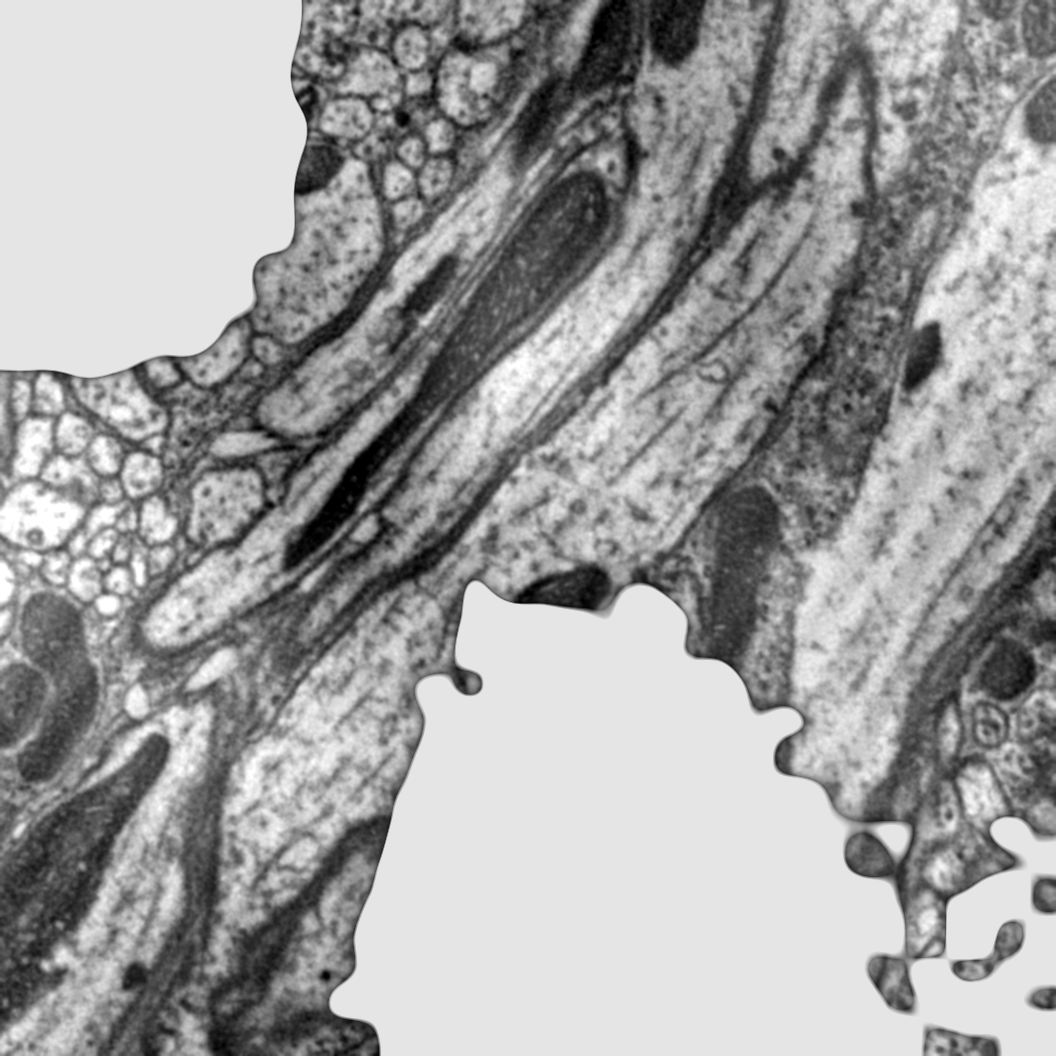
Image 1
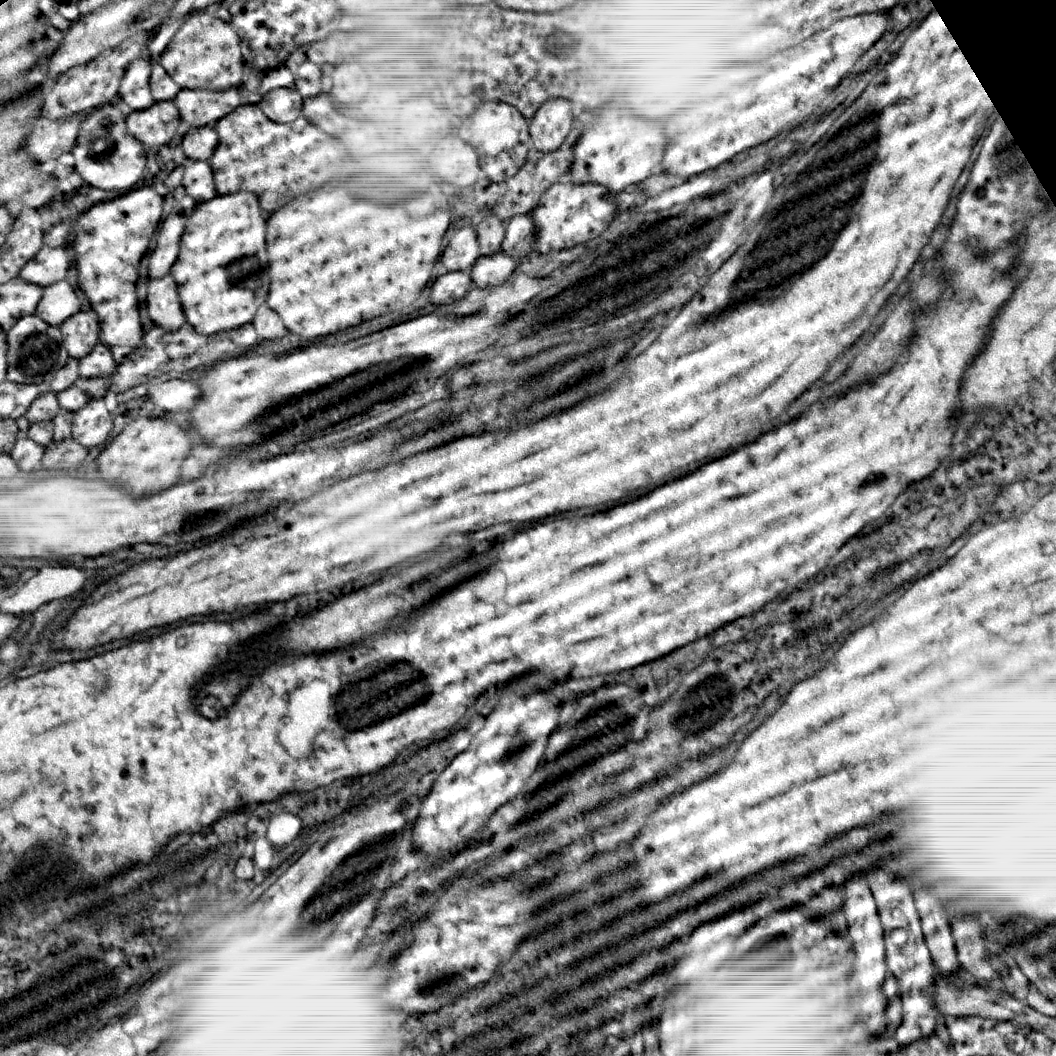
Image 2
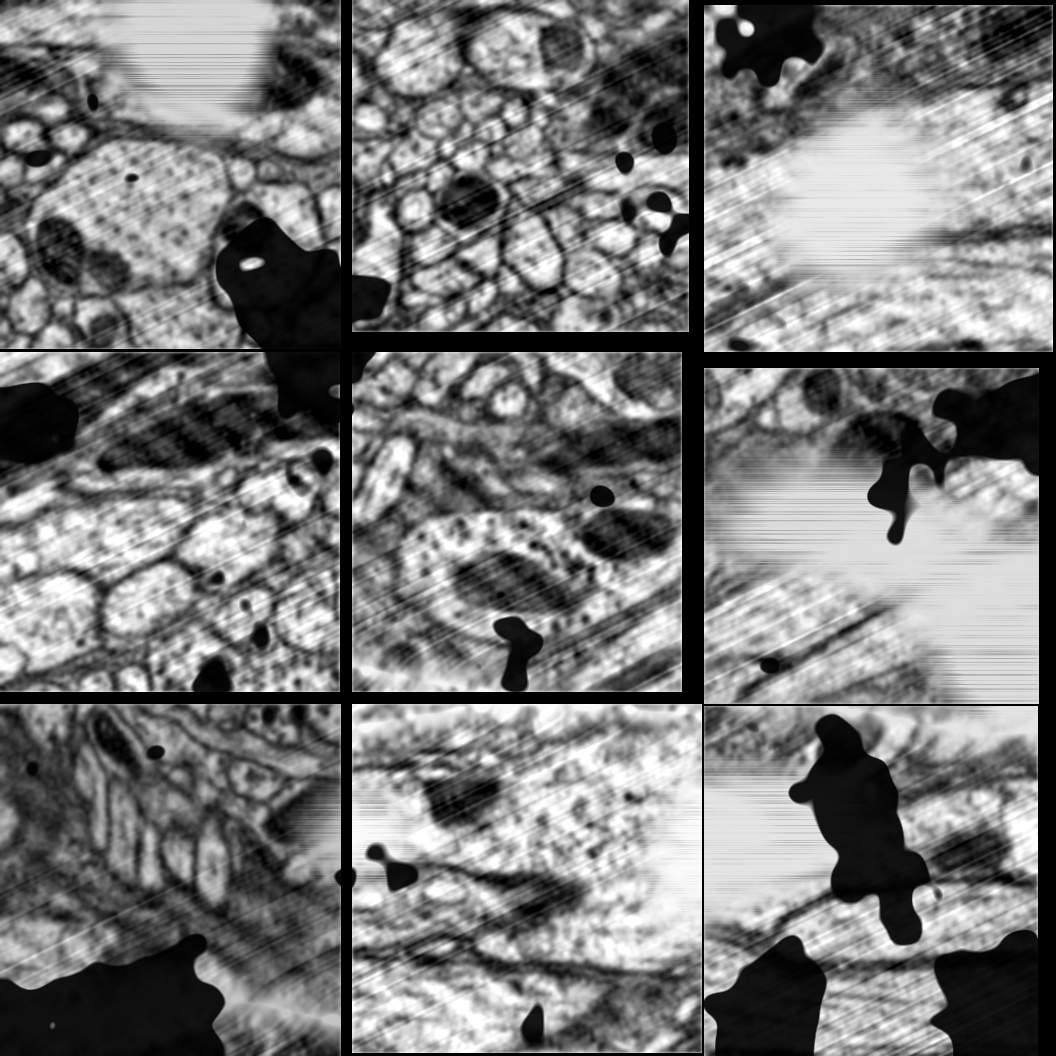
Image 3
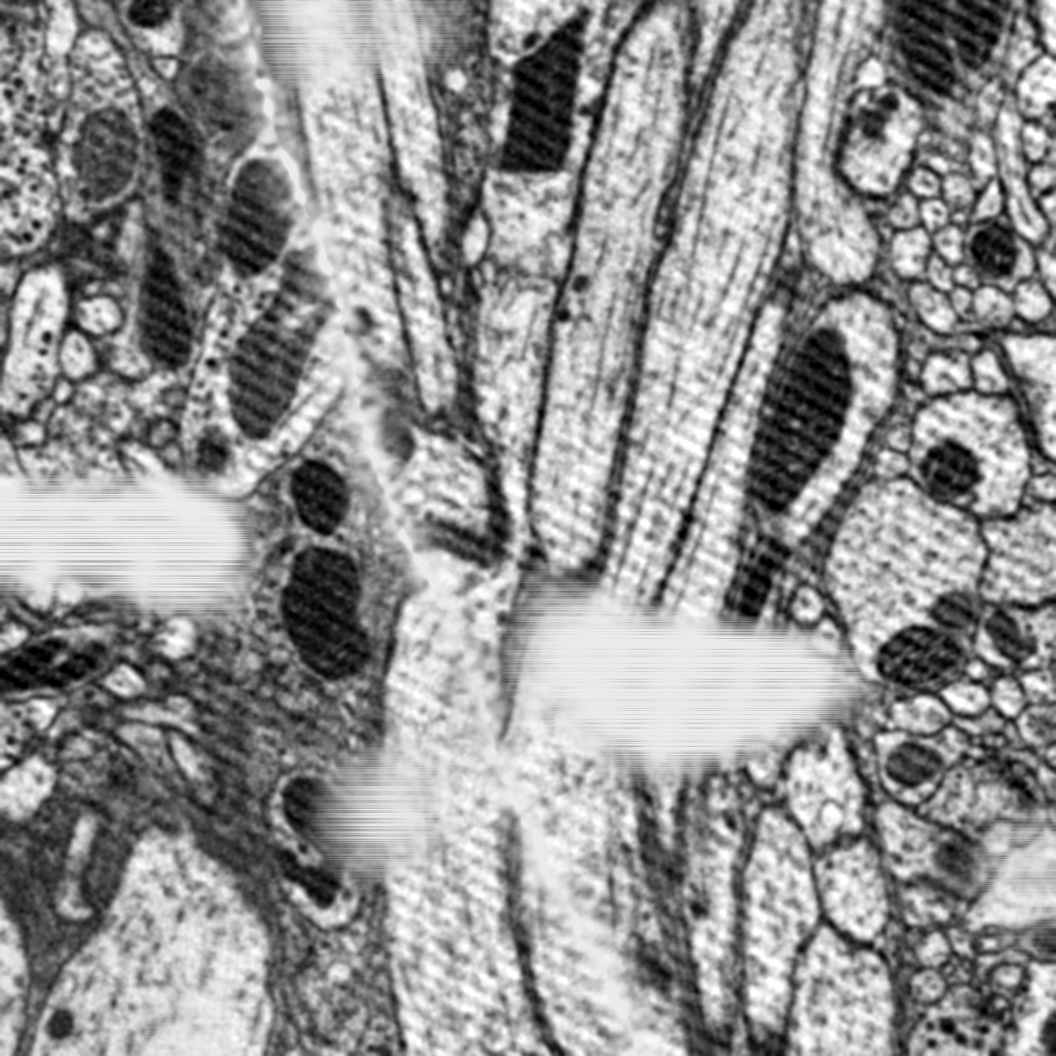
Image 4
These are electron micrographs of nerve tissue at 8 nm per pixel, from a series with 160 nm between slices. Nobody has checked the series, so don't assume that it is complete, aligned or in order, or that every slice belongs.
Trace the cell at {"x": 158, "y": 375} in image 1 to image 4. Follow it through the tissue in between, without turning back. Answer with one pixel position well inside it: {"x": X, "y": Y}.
{"x": 947, "y": 372}

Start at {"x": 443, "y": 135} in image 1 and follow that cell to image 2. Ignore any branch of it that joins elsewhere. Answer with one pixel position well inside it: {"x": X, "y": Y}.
{"x": 519, "y": 239}

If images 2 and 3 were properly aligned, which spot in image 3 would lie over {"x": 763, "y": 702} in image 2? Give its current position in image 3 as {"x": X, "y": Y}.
{"x": 255, "y": 1049}

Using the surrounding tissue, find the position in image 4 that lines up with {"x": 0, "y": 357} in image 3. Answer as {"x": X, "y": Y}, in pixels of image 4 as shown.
{"x": 585, "y": 1019}

